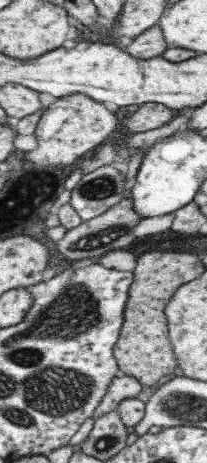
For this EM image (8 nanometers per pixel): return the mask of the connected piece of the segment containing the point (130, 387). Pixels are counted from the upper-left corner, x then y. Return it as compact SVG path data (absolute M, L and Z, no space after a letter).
M122 374L119 377L113 378L105 391L99 405L93 409L91 413L91 418L99 418L111 410L116 410L119 402L125 400L125 398L135 398L139 391L141 390L141 384L133 378L133 376L127 376Z

